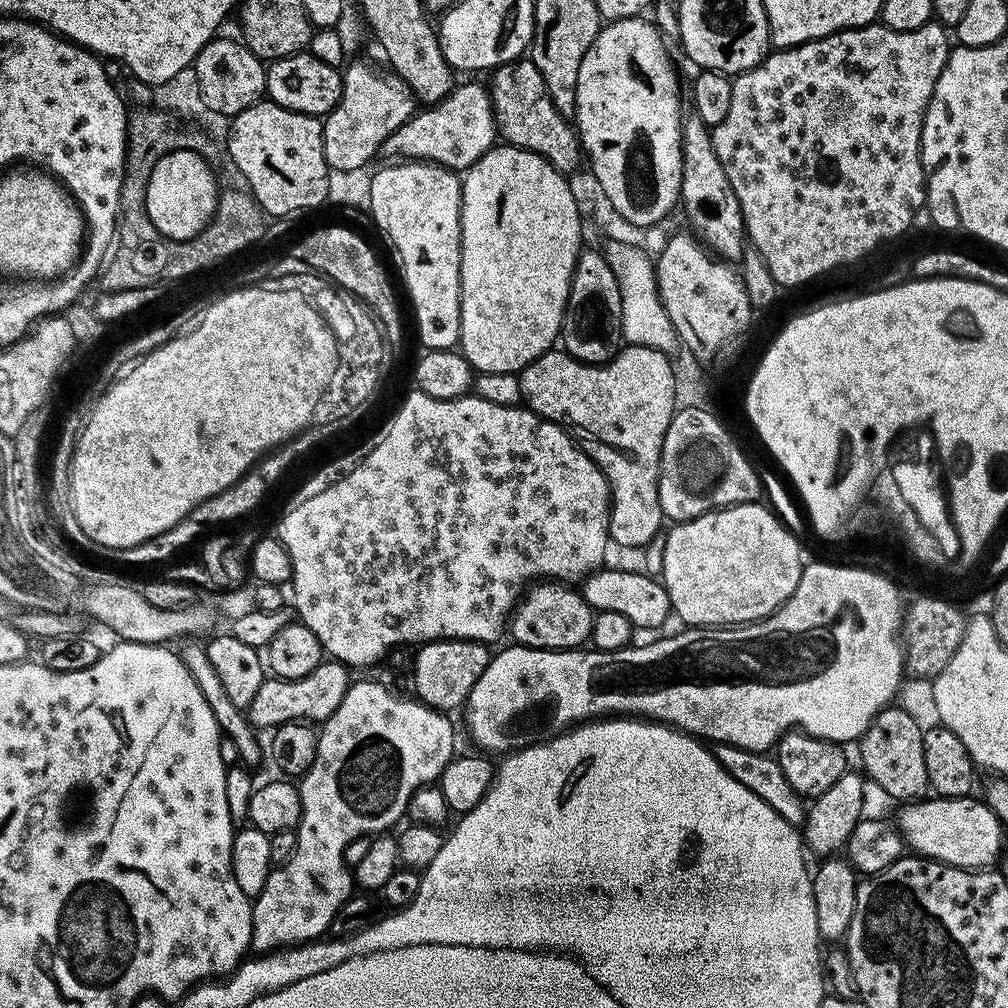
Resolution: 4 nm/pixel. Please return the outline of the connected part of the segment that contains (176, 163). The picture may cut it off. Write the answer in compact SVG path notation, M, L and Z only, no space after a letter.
M190 150L166 154L156 165L148 179L146 210L150 222L169 240L193 240L212 220L218 199L218 176L214 169Z

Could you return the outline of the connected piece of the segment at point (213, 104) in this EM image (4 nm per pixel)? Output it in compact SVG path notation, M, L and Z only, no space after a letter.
M213 38L196 56L197 94L210 110L235 118L242 110L265 99L268 73L265 61L258 59L239 39L220 39Z

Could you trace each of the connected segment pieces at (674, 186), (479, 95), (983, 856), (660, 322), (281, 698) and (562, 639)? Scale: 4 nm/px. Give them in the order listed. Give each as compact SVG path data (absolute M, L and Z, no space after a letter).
M644 19L613 20L601 27L598 38L590 50L586 50L586 58L582 58L582 66L578 66L574 117L587 163L606 190L609 209L636 228L652 228L662 223L675 208L677 211L682 186L680 80L668 57L665 37L651 19Z
M457 83L451 94L438 103L417 111L390 138L382 152L388 158L407 158L412 162L440 164L453 170L467 170L497 143L496 115L489 89L480 84Z
M972 796L925 798L905 803L901 808L904 809L894 817L894 824L905 845L921 858L955 868L988 870L1000 856L1006 828L983 799Z
M624 240L614 241L606 248L606 255L622 294L620 330L623 339L629 345L641 344L643 348L656 348L663 353L667 353L668 348L677 347L676 331L662 306L660 291L656 288L656 265L653 257L648 257L642 249L635 248Z
M324 660L306 678L298 680L280 680L275 676L266 678L258 688L253 700L246 710L246 715L253 727L272 730L286 722L309 720L321 721L332 716L341 705L352 683L347 665L340 661Z
M540 582L529 587L510 617L510 632L512 628L516 639L513 641L525 648L549 650L576 650L587 645L592 634L594 609L572 588L575 587L564 582Z

